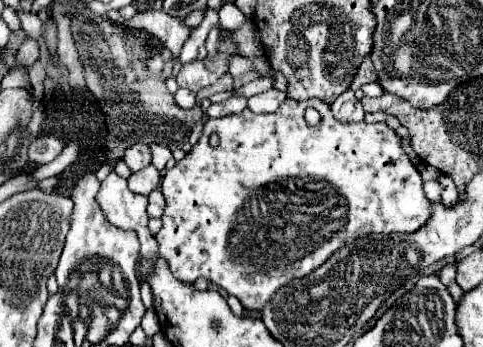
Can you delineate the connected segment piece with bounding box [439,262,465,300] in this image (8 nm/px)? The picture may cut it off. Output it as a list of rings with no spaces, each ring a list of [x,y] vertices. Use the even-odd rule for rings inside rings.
[[[451,262],[451,264],[447,264],[447,266],[443,266],[443,268],[441,268],[441,272],[439,272],[439,278],[443,280],[443,284],[447,284],[447,288],[449,288],[451,296],[453,296],[453,298],[457,298],[457,300],[461,300],[461,298],[465,296],[465,292],[459,288],[459,284],[457,284],[455,276],[457,276],[457,265],[453,262]]]

